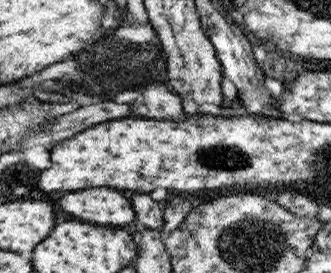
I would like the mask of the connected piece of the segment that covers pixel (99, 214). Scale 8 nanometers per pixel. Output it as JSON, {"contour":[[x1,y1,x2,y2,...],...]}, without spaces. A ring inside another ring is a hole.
{"contour":[[85,189,60,201,61,208,81,221,109,226,137,226,135,205,117,189]]}

